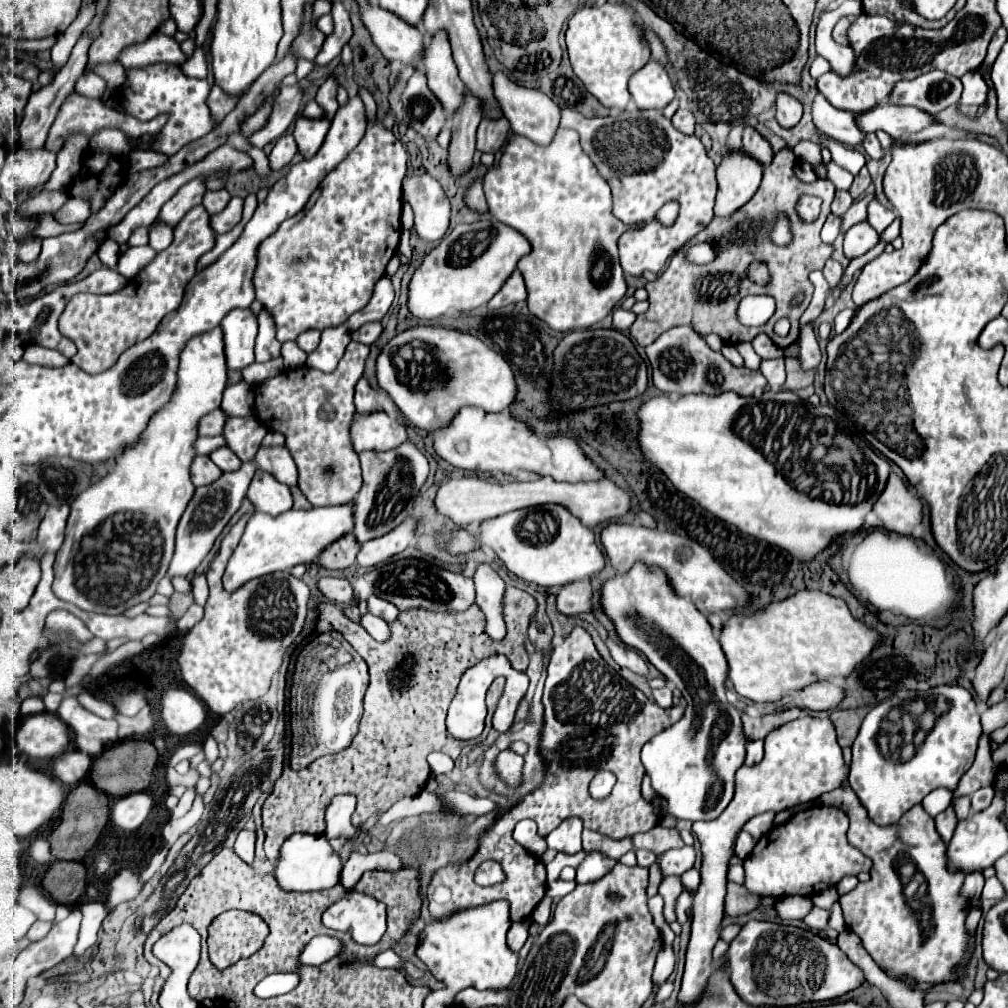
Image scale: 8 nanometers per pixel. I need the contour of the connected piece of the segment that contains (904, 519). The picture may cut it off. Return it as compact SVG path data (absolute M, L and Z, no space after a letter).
M891 471L883 493L877 497L873 511L881 519L883 527L893 533L909 535L911 527L921 523L921 501L915 492L909 491L903 479Z

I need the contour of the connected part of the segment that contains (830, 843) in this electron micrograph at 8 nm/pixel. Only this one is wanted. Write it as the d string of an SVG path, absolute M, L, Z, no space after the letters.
M811 805L799 811L783 825L771 829L743 861L745 887L757 895L771 895L775 899L787 895L813 897L815 893L835 887L845 875L857 875L871 869L867 857L855 857L855 847L847 843L849 819L839 807Z

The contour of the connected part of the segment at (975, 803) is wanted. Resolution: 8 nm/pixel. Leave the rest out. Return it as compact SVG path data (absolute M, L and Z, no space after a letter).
M991 785L977 789L977 791L971 795L971 811L977 813L977 811L989 807L989 805L991 805L991 799L993 799L993 787L991 787Z

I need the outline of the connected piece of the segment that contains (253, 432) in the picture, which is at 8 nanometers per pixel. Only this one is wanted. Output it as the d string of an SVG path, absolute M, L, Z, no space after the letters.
M253 415L229 417L223 431L227 445L237 453L241 461L249 461L255 457L265 433L267 433L267 427L259 423Z

